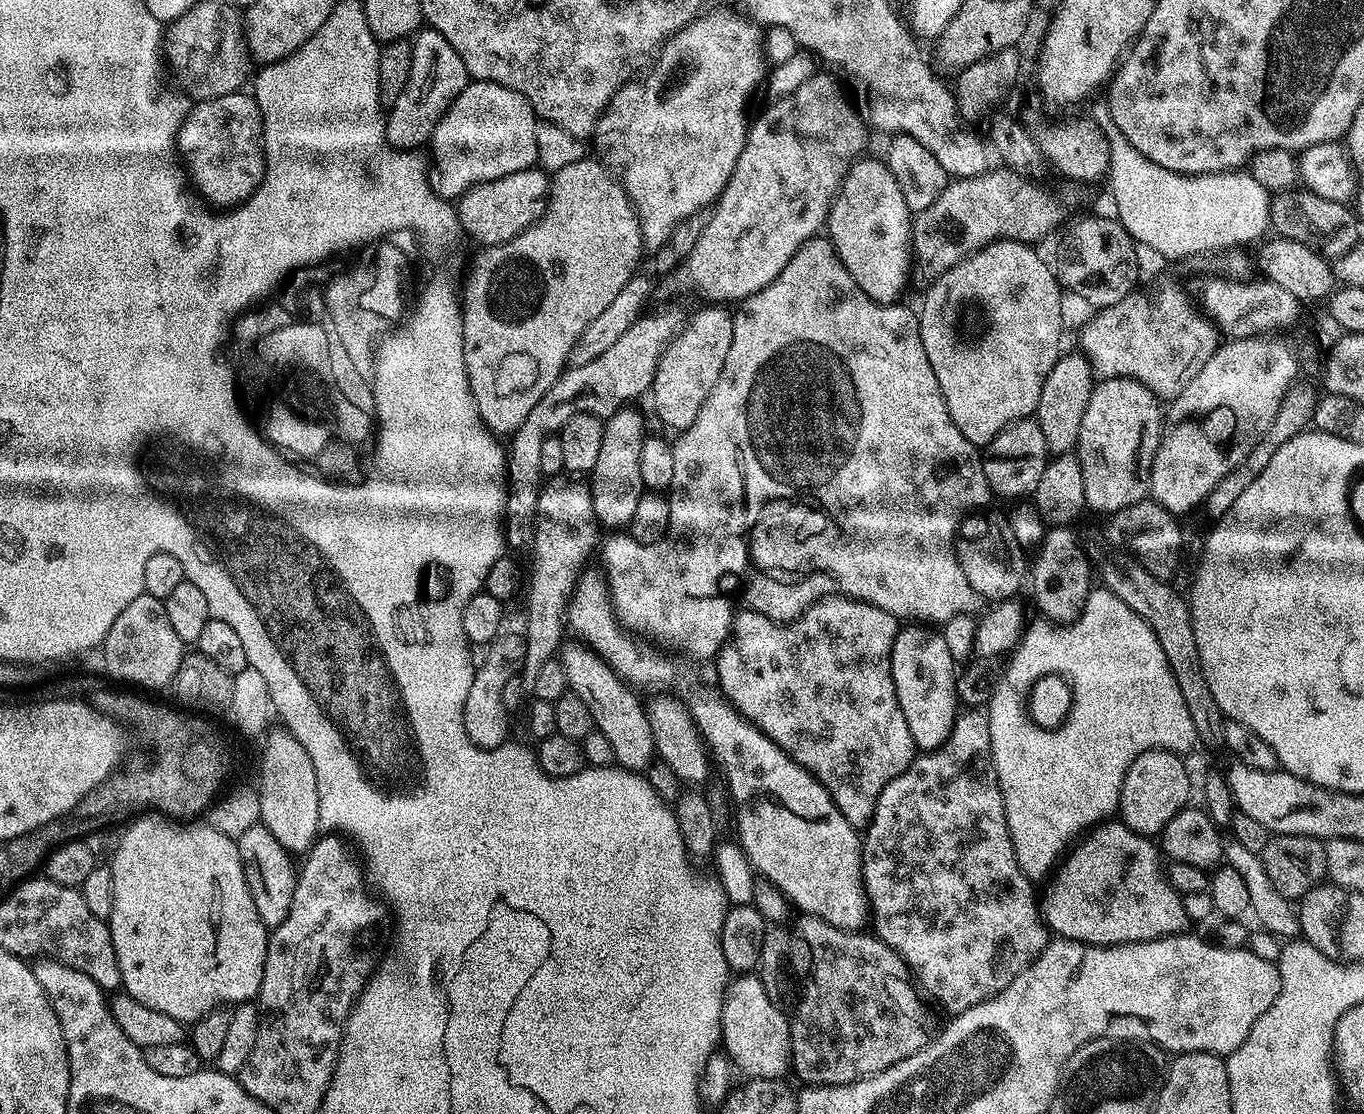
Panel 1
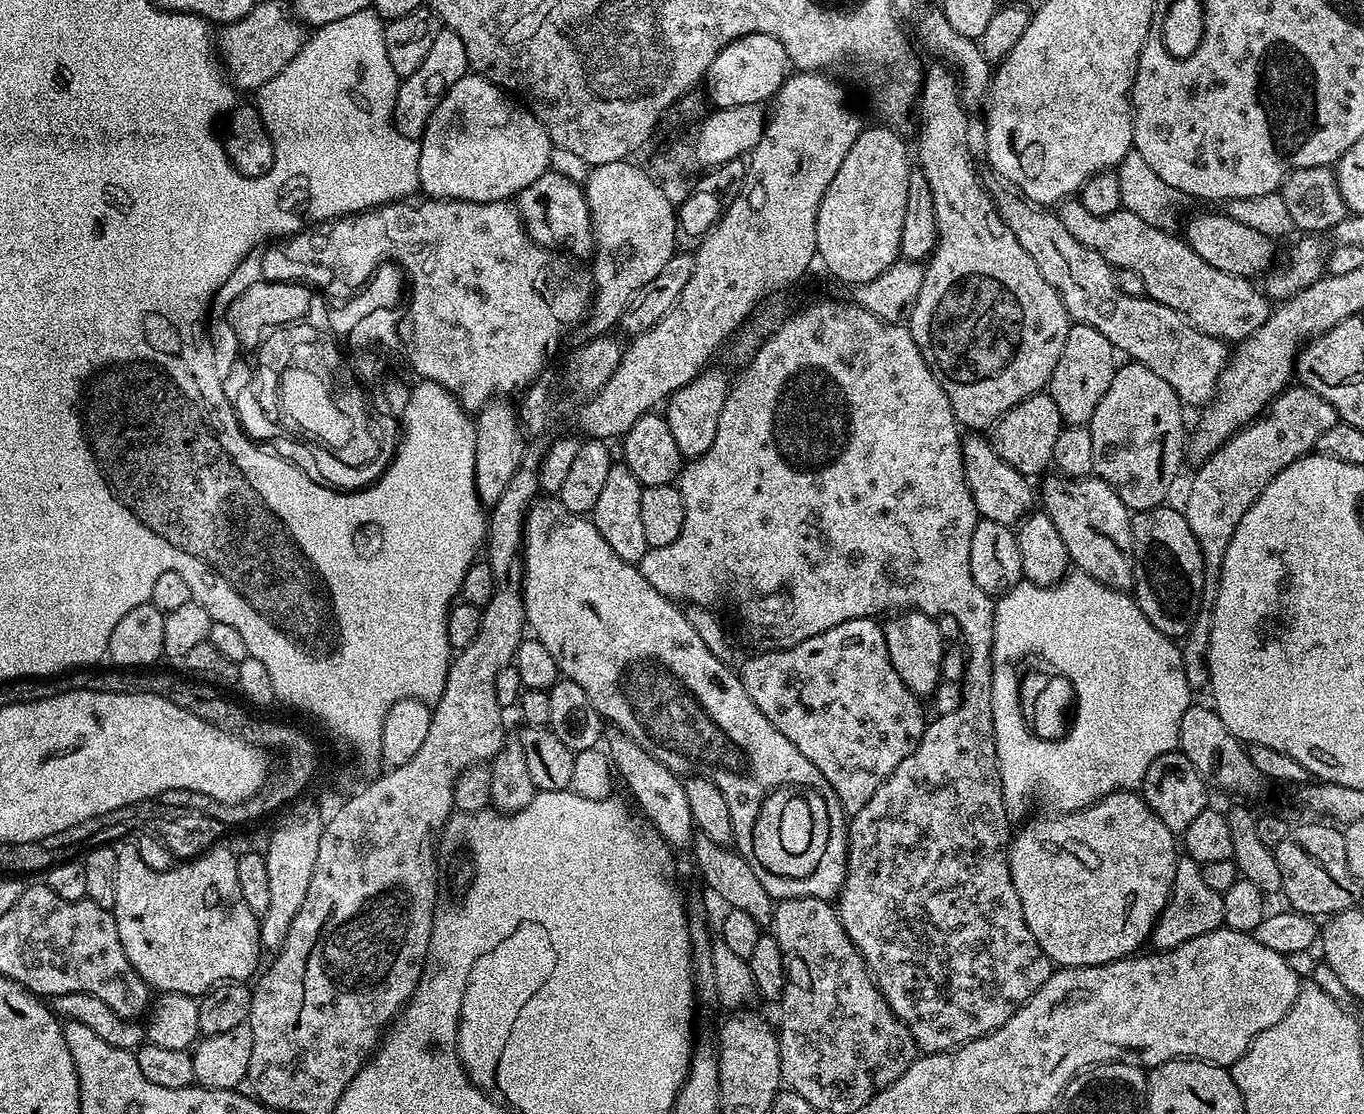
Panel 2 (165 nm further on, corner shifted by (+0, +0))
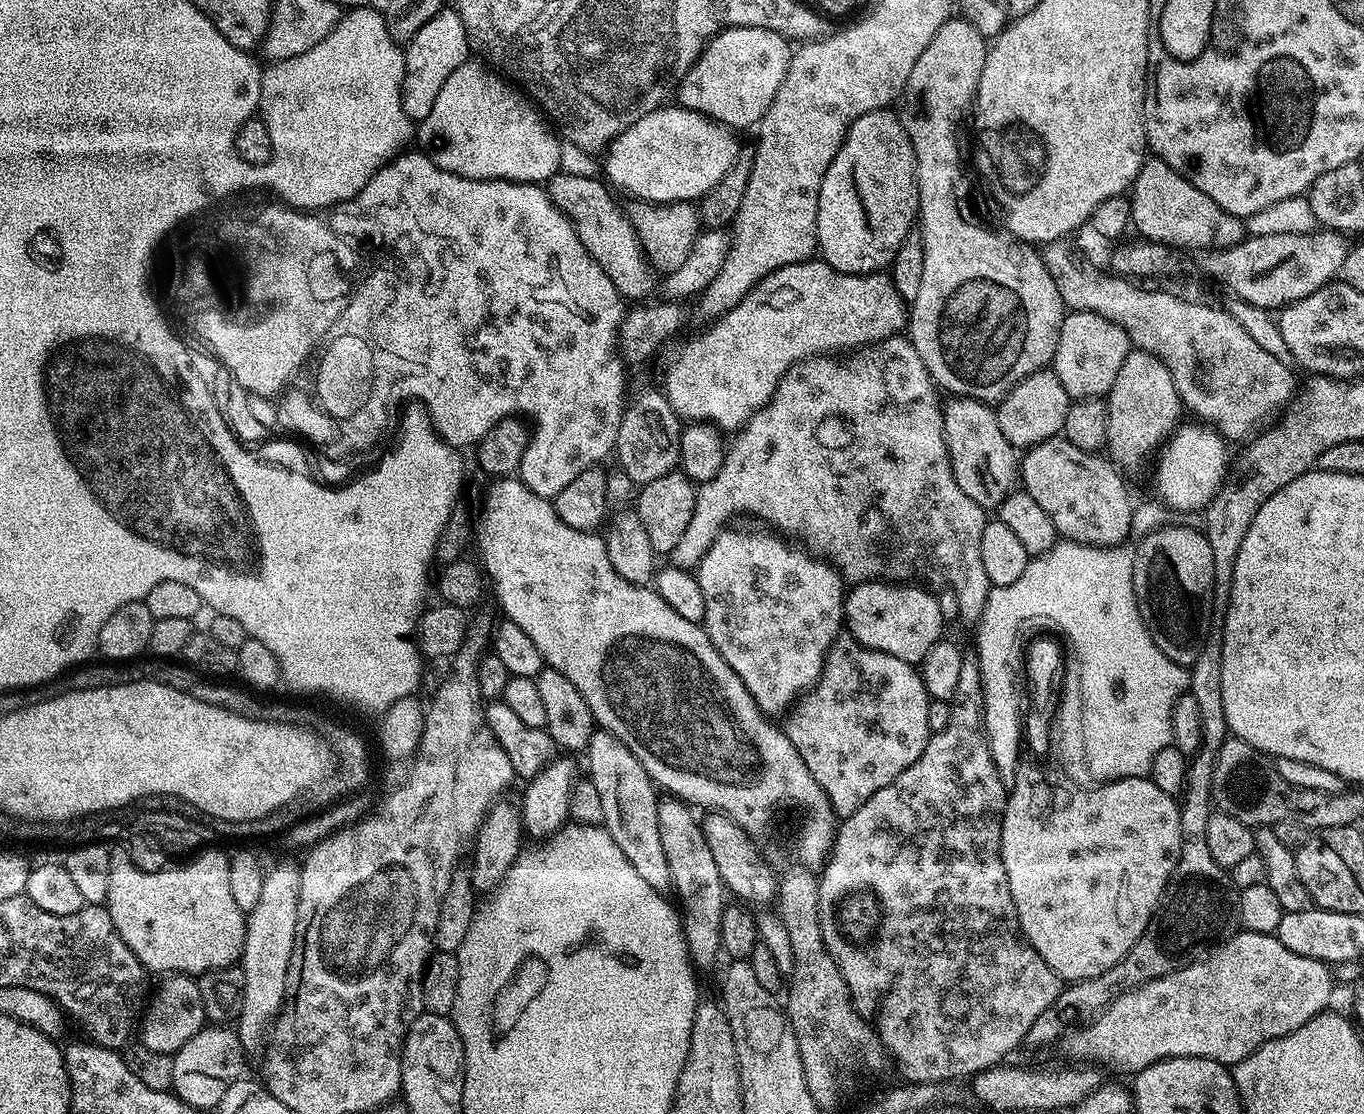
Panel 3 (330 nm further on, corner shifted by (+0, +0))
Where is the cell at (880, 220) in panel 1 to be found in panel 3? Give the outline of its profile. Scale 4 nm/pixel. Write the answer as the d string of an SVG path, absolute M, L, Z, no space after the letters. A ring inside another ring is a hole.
M891 107L879 108L858 117L848 127L844 145L840 147L822 178L816 215L816 246L824 263L835 272L863 276L887 269L909 239L908 231L911 228L913 231L914 221L918 216L916 159L899 115L892 111Z

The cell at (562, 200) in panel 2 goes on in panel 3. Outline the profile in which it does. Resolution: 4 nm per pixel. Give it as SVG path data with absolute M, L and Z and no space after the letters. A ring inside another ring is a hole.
M561 173L547 181L546 191L554 202L554 206L562 210L564 217L574 226L590 258L594 258L594 262L598 262L598 266L606 270L606 278L614 282L614 290L618 290L620 297L628 302L640 302L648 298L643 296L650 295L655 284L657 287L657 273L640 248L635 223L630 219L629 213L627 216L616 205L617 197L613 195L609 187L596 176L578 178L577 175Z

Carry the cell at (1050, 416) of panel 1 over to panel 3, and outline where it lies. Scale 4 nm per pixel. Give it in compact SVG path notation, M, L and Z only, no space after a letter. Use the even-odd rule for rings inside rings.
M1069 311L1060 324L1050 367L1072 400L1085 400L1090 396L1104 398L1131 351L1132 342L1122 326L1093 312Z

